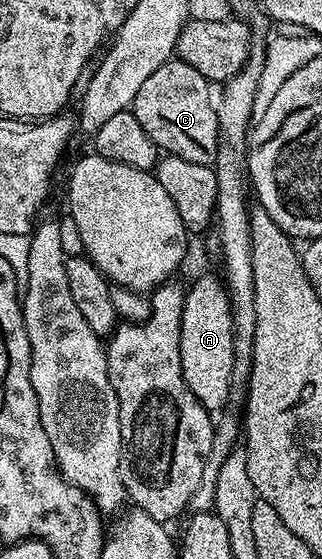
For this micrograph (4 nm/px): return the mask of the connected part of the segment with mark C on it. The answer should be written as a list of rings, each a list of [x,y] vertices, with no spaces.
[[[178,57],[168,58],[160,62],[157,73],[137,89],[137,97],[131,102],[130,111],[135,114],[137,121],[141,121],[141,129],[149,133],[160,152],[177,157],[185,157],[185,161],[197,161],[208,165],[214,164],[219,152],[219,122],[215,112],[216,100],[213,98],[212,84],[193,65]]]

